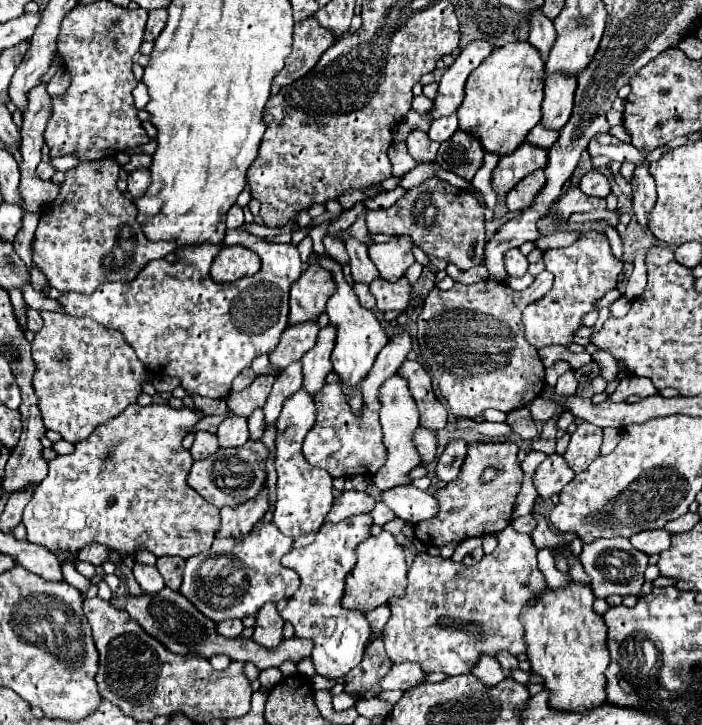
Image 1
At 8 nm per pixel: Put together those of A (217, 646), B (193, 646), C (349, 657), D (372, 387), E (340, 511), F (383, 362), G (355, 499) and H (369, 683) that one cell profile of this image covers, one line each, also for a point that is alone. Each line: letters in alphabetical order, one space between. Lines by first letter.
A B
C
D F
E G
H

